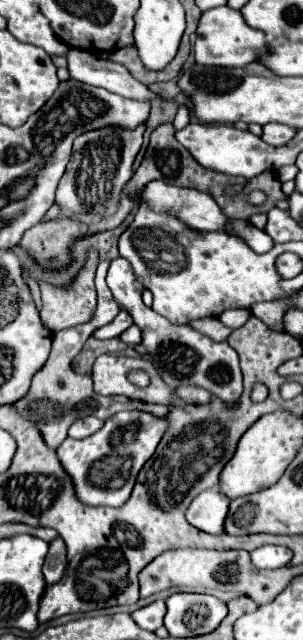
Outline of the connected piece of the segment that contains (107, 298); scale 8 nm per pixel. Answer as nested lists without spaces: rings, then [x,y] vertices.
[[[103,260],[97,268],[97,276],[95,276],[95,286],[97,286],[97,312],[95,312],[95,318],[87,324],[81,324],[81,326],[73,326],[73,328],[67,328],[67,330],[61,330],[53,336],[53,350],[51,350],[51,356],[49,360],[45,362],[45,366],[33,376],[33,384],[31,384],[31,390],[27,392],[25,398],[21,398],[17,402],[17,410],[35,422],[37,430],[41,432],[43,440],[51,446],[51,448],[57,448],[65,438],[67,438],[67,430],[69,426],[73,424],[73,420],[77,416],[97,416],[101,420],[107,420],[109,416],[121,412],[121,410],[145,410],[145,412],[153,412],[153,415],[157,417],[164,417],[167,412],[167,406],[160,404],[149,404],[147,402],[141,402],[132,400],[131,398],[125,398],[125,396],[99,396],[95,394],[93,390],[93,380],[91,376],[81,376],[81,374],[75,374],[69,366],[69,362],[83,350],[83,344],[87,342],[87,338],[103,324],[111,322],[117,314],[119,314],[119,304],[115,302],[111,290],[107,288],[105,284],[105,276],[107,276],[107,270],[109,270],[109,264],[111,260]]]

